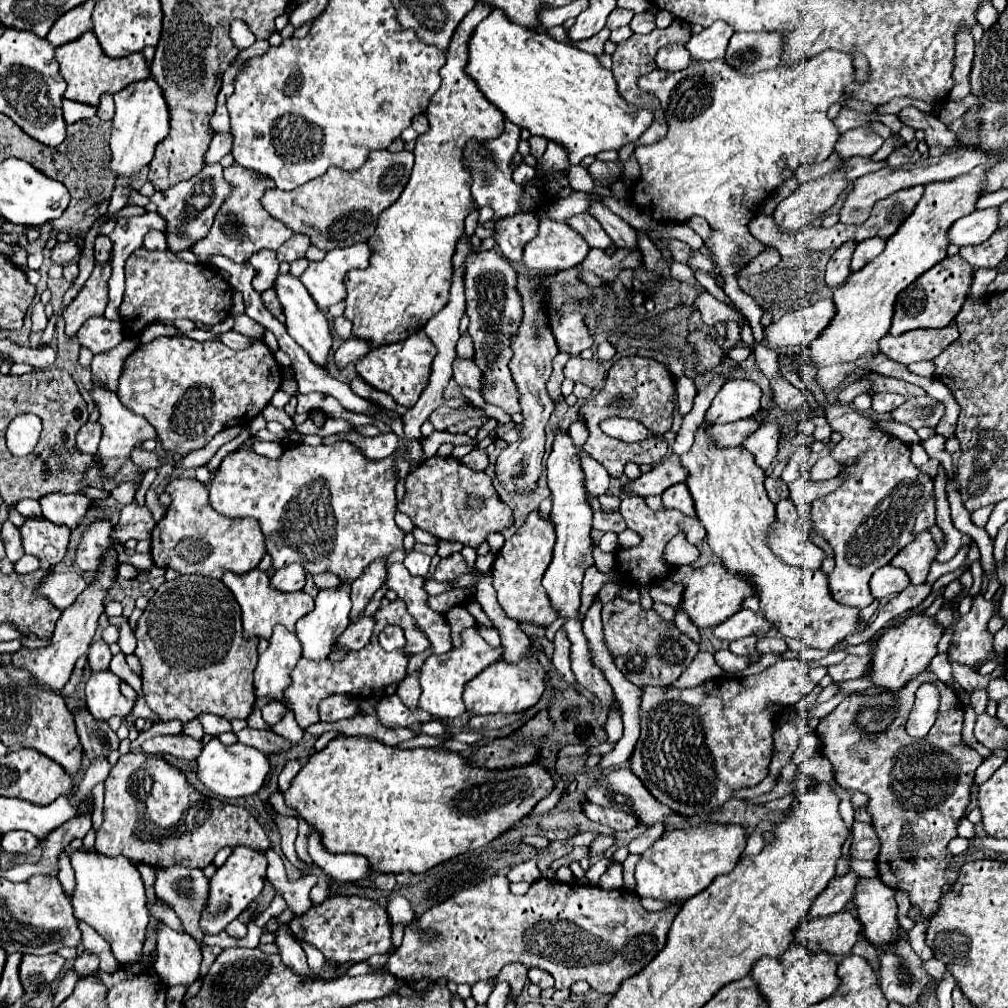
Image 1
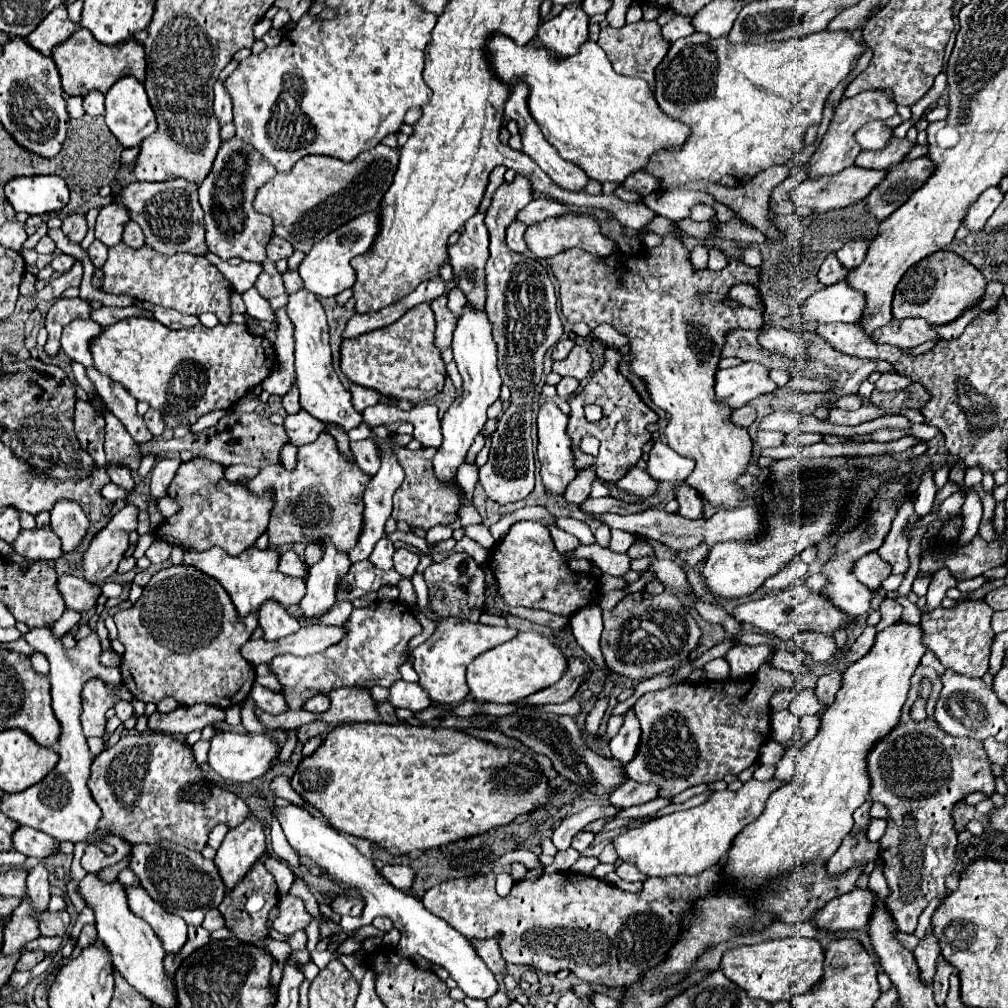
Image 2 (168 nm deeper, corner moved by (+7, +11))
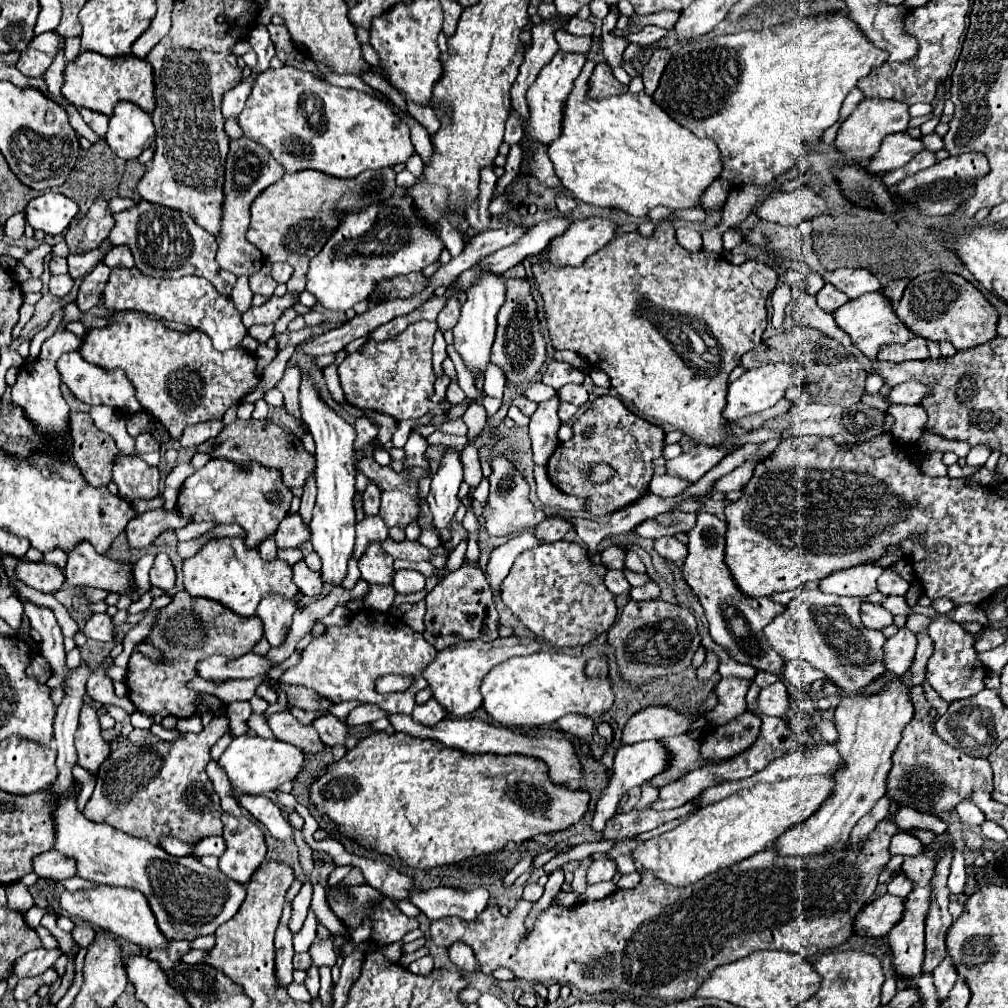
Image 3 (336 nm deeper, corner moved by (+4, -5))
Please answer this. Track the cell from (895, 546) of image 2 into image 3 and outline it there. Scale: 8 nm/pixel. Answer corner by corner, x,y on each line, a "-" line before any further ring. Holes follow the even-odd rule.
886,568
882,572
882,576
878,578
878,592
884,596
904,596
908,592
910,584
906,580
902,580
892,568

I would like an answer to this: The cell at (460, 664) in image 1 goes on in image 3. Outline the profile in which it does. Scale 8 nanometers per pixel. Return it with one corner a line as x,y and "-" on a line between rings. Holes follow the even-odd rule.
508,636
508,638
498,638
492,642
484,642
480,639
462,641
454,648
446,648
438,652
436,660
424,670
424,678
428,680
434,698
450,712
456,716
466,716
482,706
482,694
480,694
480,684
484,676
500,662
512,658
512,656
522,656
522,654
534,654
540,650
540,644
534,638
520,638
520,636

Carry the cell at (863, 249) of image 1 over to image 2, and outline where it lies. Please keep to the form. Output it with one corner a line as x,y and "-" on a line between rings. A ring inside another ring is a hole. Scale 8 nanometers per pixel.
851,240
851,242
845,242
843,248
837,250
837,258
847,270
851,270
859,266
859,262
863,262
865,252
867,252
867,240

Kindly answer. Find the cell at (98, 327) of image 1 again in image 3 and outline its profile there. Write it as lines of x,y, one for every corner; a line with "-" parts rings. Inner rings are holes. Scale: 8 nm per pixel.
68,352
62,354
58,360
58,372
62,382
70,388
70,392
84,404
106,404
112,406
124,414
136,414
136,412
144,412
142,404
136,400
136,396
124,396
124,376
118,370
106,370
106,368
98,368
92,366
90,362
86,362
78,352

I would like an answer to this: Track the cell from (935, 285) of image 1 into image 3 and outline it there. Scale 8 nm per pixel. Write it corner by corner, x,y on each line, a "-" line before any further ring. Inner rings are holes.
928,272
910,280
902,300
898,302
896,312
900,320
916,336
922,336
934,342
946,340
958,350
966,350
994,338
996,322
1000,316
978,288
974,288
962,276
946,274
946,272
-
922,306
924,306
924,312
922,312

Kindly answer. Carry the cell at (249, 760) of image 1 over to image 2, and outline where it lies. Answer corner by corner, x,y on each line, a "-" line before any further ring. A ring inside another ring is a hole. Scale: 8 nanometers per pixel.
217,732
211,738
211,750
207,764
229,782
251,782
269,770
269,762
275,758
275,744
263,734
237,734
237,732

